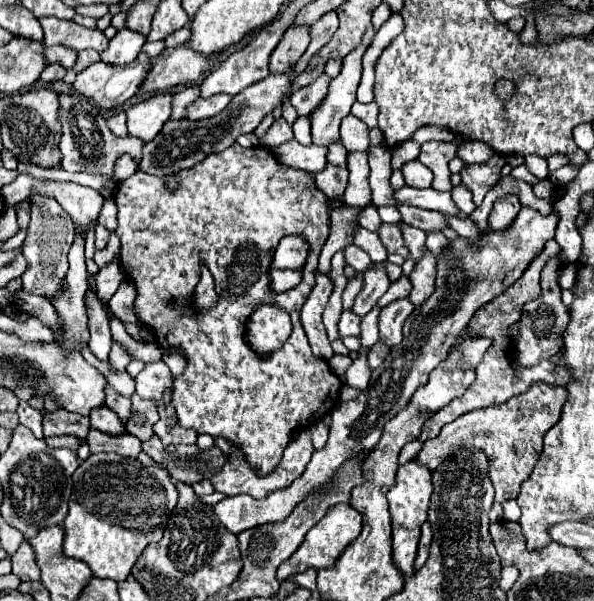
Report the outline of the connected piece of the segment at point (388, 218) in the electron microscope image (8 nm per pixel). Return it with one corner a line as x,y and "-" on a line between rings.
381,206
377,210
383,223
402,222
401,214
395,206

